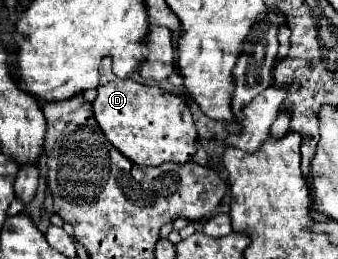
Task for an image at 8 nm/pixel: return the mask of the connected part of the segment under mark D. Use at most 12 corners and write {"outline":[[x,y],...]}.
{"outline":[[107,57],[93,113],[137,165],[191,161],[179,95],[117,79]]}

